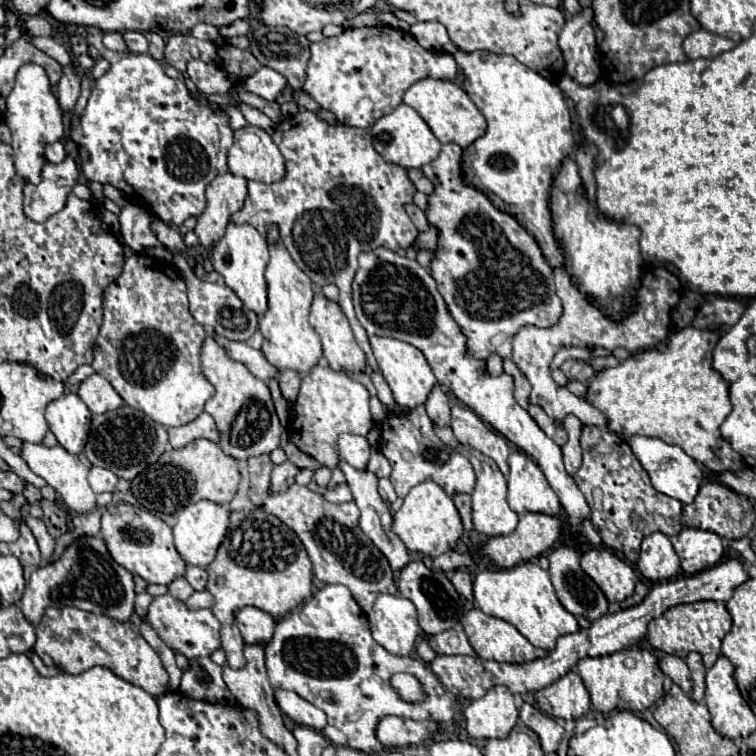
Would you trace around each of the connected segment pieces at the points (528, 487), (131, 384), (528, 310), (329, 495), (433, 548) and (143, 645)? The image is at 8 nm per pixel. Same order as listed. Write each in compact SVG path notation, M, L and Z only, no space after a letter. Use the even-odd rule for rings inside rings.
M516 451L508 459L510 475L508 475L508 505L518 515L530 513L546 513L558 515L560 501L546 477L538 469L538 465L522 451Z
M134 253L126 259L122 275L104 289L104 323L96 339L98 349L94 351L92 367L110 381L126 405L146 413L166 429L180 427L194 421L204 411L204 403L214 395L214 387L204 377L200 363L204 339L204 327L190 315L184 279L168 263L156 263L152 257Z
M456 143L442 145L440 157L422 167L424 175L432 181L434 191L430 193L426 219L438 229L438 249L430 263L430 275L438 283L438 291L446 301L452 319L466 335L466 351L474 359L486 361L492 353L510 357L512 337L524 325L550 327L562 313L560 299L554 291L552 267L546 263L536 239L512 217L494 207L494 203L478 189L468 187L460 175L462 147Z
M344 483L344 485L340 485L338 489L326 491L326 493L324 493L324 499L330 501L330 503L344 503L344 501L350 501L350 499L352 499L352 493L350 493L350 487Z
M424 481L410 489L404 497L402 507L394 513L392 531L404 541L410 551L420 551L422 555L438 557L456 547L456 541L462 535L462 521L452 503L452 499L432 481Z
M48 607L42 621L36 627L36 655L48 667L58 667L62 673L78 675L94 665L108 667L114 675L142 687L146 693L158 697L168 689L168 675L158 659L158 653L146 643L132 627L94 613L86 613L74 607Z

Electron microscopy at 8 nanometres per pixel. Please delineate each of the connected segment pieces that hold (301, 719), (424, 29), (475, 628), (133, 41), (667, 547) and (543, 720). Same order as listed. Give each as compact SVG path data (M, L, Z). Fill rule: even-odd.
M276 689L274 697L276 697L278 707L290 719L294 719L298 725L306 725L306 727L312 727L312 729L318 729L318 731L324 729L324 725L326 725L326 713L322 709L314 707L306 699L298 697L296 693L286 691L286 689Z
M426 21L426 23L414 23L410 27L410 33L414 35L414 39L432 51L440 51L440 53L450 53L454 55L458 51L458 47L450 41L446 27L438 21Z
M470 609L462 617L462 627L464 627L464 633L466 633L470 645L474 647L476 655L482 657L482 659L508 661L508 663L526 663L526 661L534 661L538 657L546 657L546 651L534 647L524 635L520 635L520 631L514 625L510 625L504 619L484 615L480 609Z
M126 31L124 41L132 53L146 53L148 51L148 41L146 41L144 33L140 33L140 31Z
M652 533L644 537L638 571L650 581L670 579L680 571L680 559L664 533Z
M524 703L520 709L520 719L526 727L530 727L538 737L544 753L554 753L560 745L560 739L564 735L564 729L548 715L538 711L536 707Z

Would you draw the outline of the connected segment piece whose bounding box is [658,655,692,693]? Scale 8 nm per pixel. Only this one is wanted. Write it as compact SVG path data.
M664 655L660 657L658 661L660 669L664 675L668 675L670 679L674 679L674 683L684 691L684 693L690 693L692 691L692 683L686 683L688 681L688 673L686 673L686 663L676 657L676 655Z

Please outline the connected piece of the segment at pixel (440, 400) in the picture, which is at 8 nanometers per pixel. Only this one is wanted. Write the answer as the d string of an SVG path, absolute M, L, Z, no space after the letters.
M438 385L432 389L424 407L436 427L450 427L450 401L448 401L446 393L440 391Z

